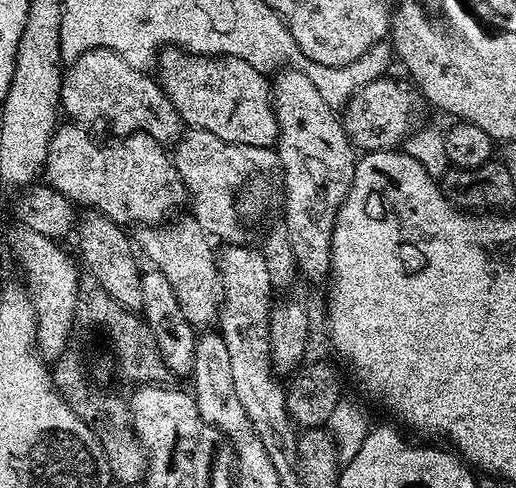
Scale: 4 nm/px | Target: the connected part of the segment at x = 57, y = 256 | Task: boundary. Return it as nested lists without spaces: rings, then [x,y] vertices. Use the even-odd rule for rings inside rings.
[[[21,227],[19,233],[17,255],[25,270],[23,279],[29,288],[29,296],[37,310],[37,346],[42,356],[58,359],[70,346],[69,330],[75,327],[79,271],[73,268],[68,253],[58,240],[43,237],[43,233],[35,233],[26,227]]]

